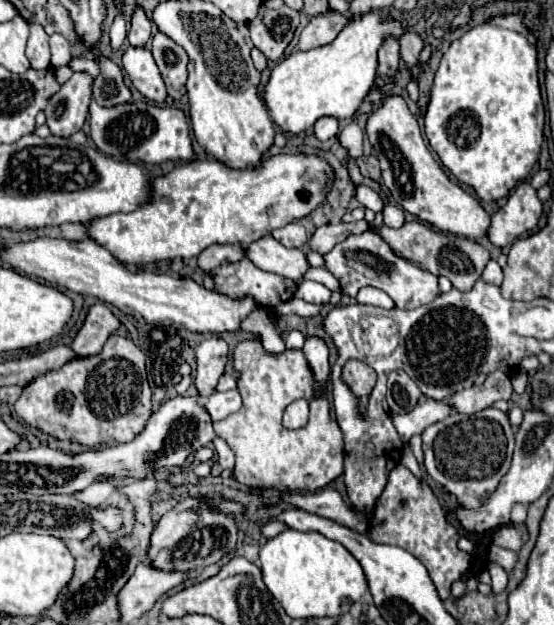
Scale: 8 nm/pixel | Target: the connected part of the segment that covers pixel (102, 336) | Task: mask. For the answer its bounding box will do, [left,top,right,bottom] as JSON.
[71,302,119,356]

